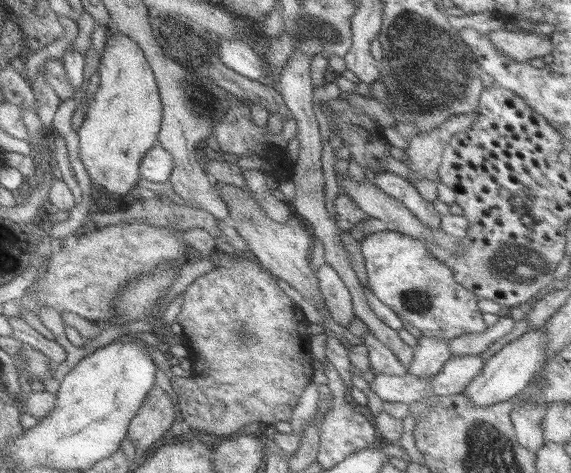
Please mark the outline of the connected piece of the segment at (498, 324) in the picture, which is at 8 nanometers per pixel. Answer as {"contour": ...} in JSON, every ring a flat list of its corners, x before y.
{"contour":[[499,315,497,321,487,327,479,334,462,334,457,338,449,339,446,343,450,352,450,356,473,356,480,355,493,342,505,336,513,328,514,320]]}

